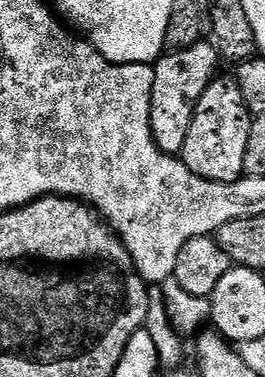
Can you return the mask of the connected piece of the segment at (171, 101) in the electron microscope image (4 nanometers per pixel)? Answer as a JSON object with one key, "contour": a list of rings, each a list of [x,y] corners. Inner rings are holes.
{"contour":[[[200,42],[188,48],[168,51],[155,61],[153,67],[153,94],[151,95],[151,129],[162,152],[182,153],[189,126],[201,94],[216,79],[221,65],[218,48],[211,42]]]}

